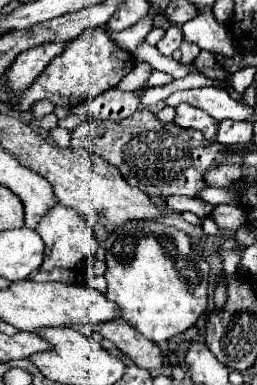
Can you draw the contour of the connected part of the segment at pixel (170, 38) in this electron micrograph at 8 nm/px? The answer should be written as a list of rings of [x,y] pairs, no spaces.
[[[171,25],[171,27],[167,29],[167,33],[163,35],[163,39],[157,43],[157,49],[159,49],[163,55],[169,57],[175,49],[179,49],[181,41],[183,41],[181,27],[179,27],[179,25]]]

